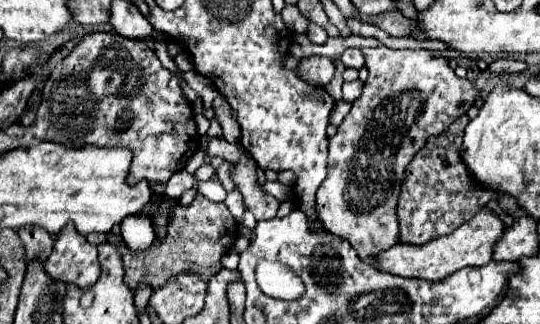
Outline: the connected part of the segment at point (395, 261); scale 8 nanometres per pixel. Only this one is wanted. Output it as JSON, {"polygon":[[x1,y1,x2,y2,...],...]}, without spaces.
{"polygon":[[482,208,470,224,464,224,456,228,448,236,438,236,436,240,430,240,426,244,396,244,382,252,376,258,376,264,382,272,406,276,406,278,420,278,420,280,444,280,450,274,466,268,466,266,484,266,492,260,492,244,500,238,500,232,504,232,504,222,494,214,490,208]]}

